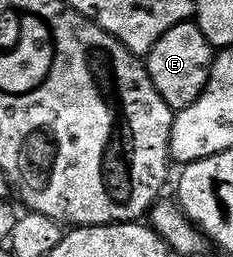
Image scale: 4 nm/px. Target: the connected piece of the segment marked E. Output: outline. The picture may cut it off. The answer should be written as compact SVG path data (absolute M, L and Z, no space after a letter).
M188 19L171 26L171 30L167 30L167 34L163 34L159 42L151 46L143 63L163 102L167 102L169 108L176 110L195 102L207 82L209 61L214 55L214 49L207 42L207 38L203 38L199 26L192 19Z

